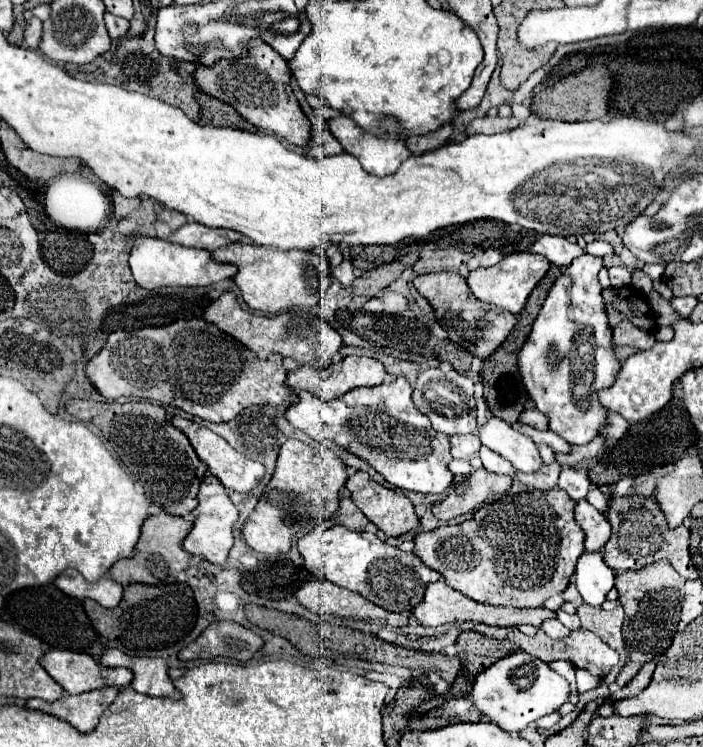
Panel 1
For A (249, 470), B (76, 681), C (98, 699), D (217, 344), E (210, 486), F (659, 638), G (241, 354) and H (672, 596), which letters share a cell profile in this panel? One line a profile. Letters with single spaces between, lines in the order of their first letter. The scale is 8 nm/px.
A
B
C
D G
E
F H

